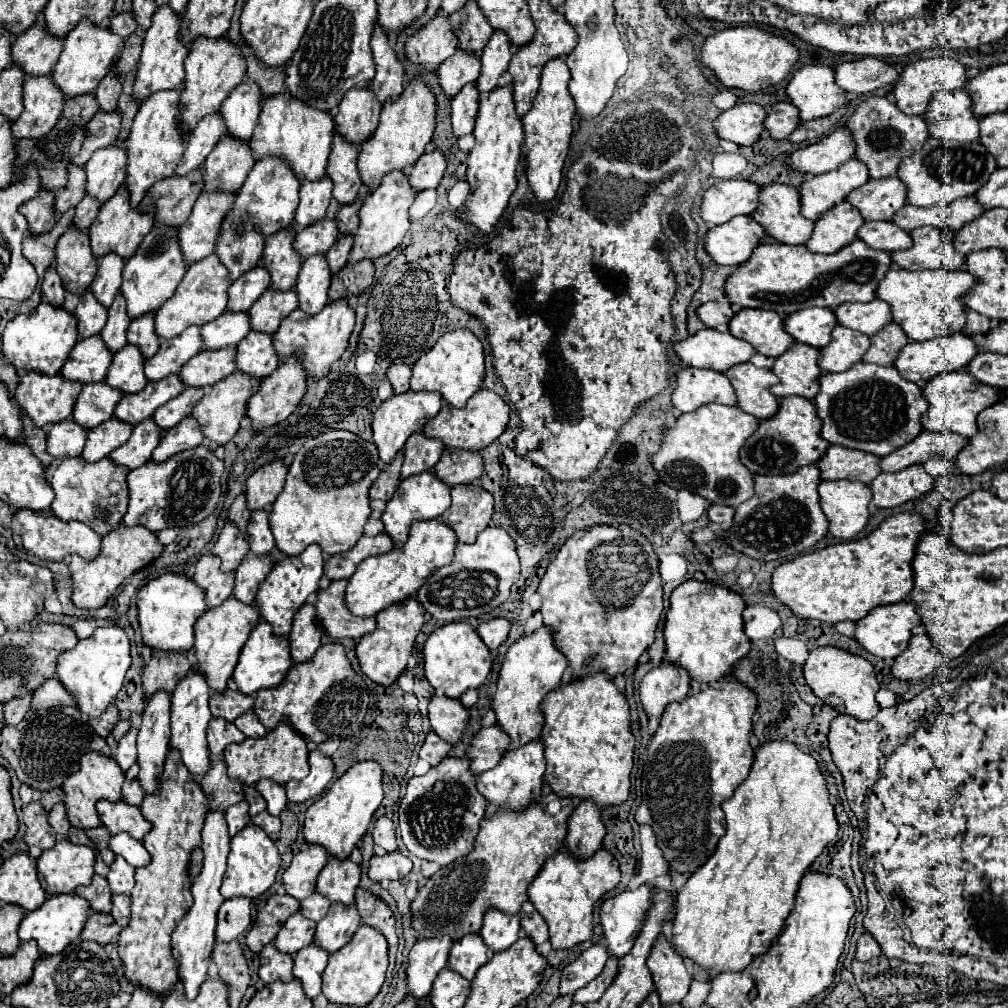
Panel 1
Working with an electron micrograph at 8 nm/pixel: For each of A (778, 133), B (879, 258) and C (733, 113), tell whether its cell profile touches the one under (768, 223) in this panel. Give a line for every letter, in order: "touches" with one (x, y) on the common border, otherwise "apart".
A: apart
B: touches (787, 243)
C: apart

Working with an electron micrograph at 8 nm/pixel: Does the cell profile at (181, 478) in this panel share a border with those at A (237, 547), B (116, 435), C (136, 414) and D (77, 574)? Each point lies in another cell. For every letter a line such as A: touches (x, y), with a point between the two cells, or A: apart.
A: apart
B: apart
C: apart
D: touches (140, 525)

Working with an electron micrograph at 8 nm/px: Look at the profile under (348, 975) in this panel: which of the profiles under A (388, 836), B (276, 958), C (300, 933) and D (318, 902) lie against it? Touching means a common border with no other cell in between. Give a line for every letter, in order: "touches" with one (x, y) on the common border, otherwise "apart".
A: apart
B: apart
C: apart
D: apart

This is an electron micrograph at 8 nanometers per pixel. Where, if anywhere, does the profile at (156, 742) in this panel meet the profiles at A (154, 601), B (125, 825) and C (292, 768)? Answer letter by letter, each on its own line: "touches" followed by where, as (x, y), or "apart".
A: apart
B: apart
C: apart

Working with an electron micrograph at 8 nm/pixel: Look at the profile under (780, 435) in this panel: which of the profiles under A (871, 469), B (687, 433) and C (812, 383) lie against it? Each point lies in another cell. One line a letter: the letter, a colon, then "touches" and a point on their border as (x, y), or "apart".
A: touches (823, 455)
B: touches (742, 446)
C: touches (798, 395)

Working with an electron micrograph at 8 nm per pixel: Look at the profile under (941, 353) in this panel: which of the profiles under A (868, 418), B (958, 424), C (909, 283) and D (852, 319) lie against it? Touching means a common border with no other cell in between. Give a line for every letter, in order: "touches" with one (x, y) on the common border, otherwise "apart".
A: touches (906, 378)
B: touches (942, 373)
C: touches (935, 337)
D: apart

